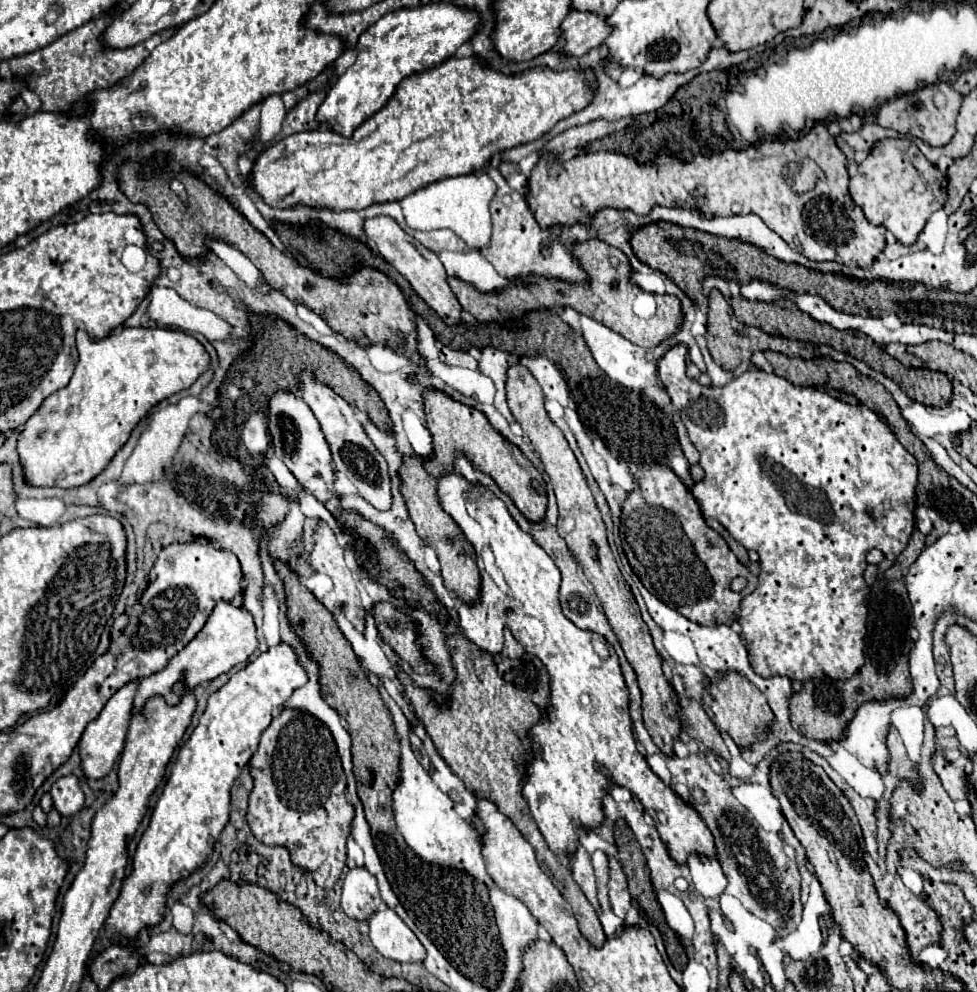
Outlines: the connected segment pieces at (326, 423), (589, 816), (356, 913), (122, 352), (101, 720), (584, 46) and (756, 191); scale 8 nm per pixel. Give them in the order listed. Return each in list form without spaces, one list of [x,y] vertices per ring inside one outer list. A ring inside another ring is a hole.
[[[309,374],[301,378],[301,398],[319,420],[321,430],[331,446],[331,454],[337,470],[343,472],[355,484],[359,496],[363,496],[369,504],[373,504],[377,510],[389,510],[393,498],[391,498],[391,478],[389,478],[387,462],[365,434],[361,420],[357,418],[357,410],[353,410],[353,406],[349,406],[343,398],[337,398],[337,394],[329,390],[329,386],[321,386],[321,382],[313,382]]]
[[[447,472],[437,482],[439,500],[473,544],[483,578],[479,602],[459,608],[459,628],[463,636],[483,652],[501,652],[503,628],[507,626],[529,654],[541,658],[541,662],[549,666],[553,678],[549,714],[531,730],[533,760],[525,770],[527,782],[523,786],[529,810],[551,852],[557,856],[571,856],[579,844],[579,830],[603,826],[603,796],[609,792],[609,786],[617,784],[631,790],[645,812],[653,816],[657,832],[677,864],[687,864],[689,856],[717,858],[713,834],[703,818],[697,810],[689,810],[689,806],[651,772],[647,760],[639,754],[629,716],[629,688],[627,684],[623,686],[617,654],[613,652],[609,660],[601,660],[593,650],[593,640],[597,640],[599,634],[583,630],[567,620],[559,604],[561,572],[555,562],[517,526],[505,504],[489,490],[483,492],[479,486],[471,486],[455,472]],[[481,496],[487,496],[487,502],[479,502]],[[485,544],[495,552],[497,566],[511,586],[509,592],[501,592],[491,576],[487,576],[479,556]]]
[[[353,868],[343,880],[341,908],[349,918],[369,920],[381,904],[377,878],[365,868]]]
[[[123,326],[121,332],[101,340],[93,340],[85,330],[77,330],[75,336],[79,362],[69,384],[57,390],[57,394],[51,394],[25,422],[25,428],[19,434],[17,452],[21,456],[25,478],[33,486],[73,488],[87,484],[109,464],[115,452],[129,440],[139,420],[143,420],[155,404],[189,388],[209,368],[209,354],[203,344],[181,330]]]
[[[131,680],[125,686],[121,686],[103,706],[101,714],[85,728],[81,742],[79,742],[79,750],[81,750],[81,768],[87,778],[107,776],[109,770],[113,768],[117,756],[121,754],[125,740],[127,740],[127,730],[129,730],[129,720],[131,720],[131,712],[133,712],[133,698],[135,698],[137,686],[139,686],[139,680]]]
[[[571,10],[567,18],[561,22],[559,32],[559,40],[563,40],[559,52],[563,56],[579,58],[587,54],[591,48],[603,44],[603,40],[609,36],[609,26],[605,26],[605,18],[597,14]]]
[[[815,124],[813,130],[799,140],[789,140],[789,142],[779,142],[779,140],[765,140],[761,144],[751,146],[743,152],[735,150],[725,150],[719,154],[711,156],[701,156],[695,154],[689,162],[681,162],[673,156],[659,154],[657,162],[651,166],[639,166],[633,156],[623,156],[615,152],[593,152],[593,154],[577,154],[575,158],[567,160],[565,166],[557,164],[545,156],[539,160],[539,164],[533,168],[531,178],[529,178],[529,194],[527,202],[529,208],[533,210],[537,222],[541,228],[553,228],[553,226],[573,226],[573,224],[591,224],[589,220],[603,208],[615,208],[615,210],[629,210],[635,214],[649,214],[653,206],[679,206],[679,208],[697,208],[705,218],[715,218],[715,216],[735,216],[735,214],[757,214],[771,230],[775,230],[791,248],[799,250],[803,256],[815,262],[841,262],[845,266],[859,266],[859,268],[869,268],[879,252],[885,248],[885,228],[883,226],[873,226],[867,222],[863,210],[853,202],[847,184],[847,168],[845,168],[845,156],[837,148],[835,138],[827,132],[825,124]],[[809,156],[819,168],[825,172],[825,182],[823,188],[813,188],[809,192],[795,192],[789,182],[787,182],[787,168]]]

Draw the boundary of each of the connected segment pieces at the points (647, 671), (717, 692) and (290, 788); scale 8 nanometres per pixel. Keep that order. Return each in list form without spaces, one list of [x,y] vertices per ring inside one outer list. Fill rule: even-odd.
[[[519,364],[509,368],[507,374],[509,374],[509,378],[507,378],[509,408],[511,408],[517,424],[523,428],[523,432],[531,440],[533,448],[539,452],[545,472],[549,474],[555,496],[557,496],[557,504],[559,504],[557,530],[565,538],[565,542],[567,542],[571,554],[577,558],[579,566],[583,568],[587,580],[593,584],[595,594],[605,610],[605,616],[609,618],[609,624],[613,626],[613,632],[617,634],[629,664],[637,672],[637,680],[639,680],[639,688],[641,688],[641,696],[643,696],[643,718],[645,718],[645,726],[647,726],[653,742],[659,746],[659,750],[665,756],[673,756],[675,754],[673,740],[679,738],[679,734],[683,732],[681,718],[677,716],[679,714],[677,704],[673,702],[673,688],[663,674],[661,658],[653,646],[649,628],[641,618],[641,612],[639,612],[639,606],[631,592],[631,586],[625,582],[625,578],[615,562],[615,556],[609,548],[607,528],[605,528],[601,512],[595,504],[595,498],[585,482],[581,466],[579,466],[575,454],[571,452],[563,432],[551,422],[551,418],[547,416],[547,412],[543,408],[543,390],[537,384],[537,380],[529,374],[529,370],[525,370]]]
[[[729,672],[719,674],[719,680],[713,680],[709,690],[705,690],[703,704],[705,704],[705,712],[717,724],[717,728],[729,734],[733,742],[741,748],[751,746],[757,740],[763,740],[769,732],[769,726],[775,720],[765,696],[747,678],[739,674],[729,674]]]
[[[281,710],[263,732],[259,748],[249,760],[249,770],[255,784],[245,816],[251,834],[261,844],[287,848],[291,862],[309,872],[317,886],[333,888],[345,866],[345,844],[351,838],[355,808],[345,798],[347,776],[327,726],[309,712]]]

